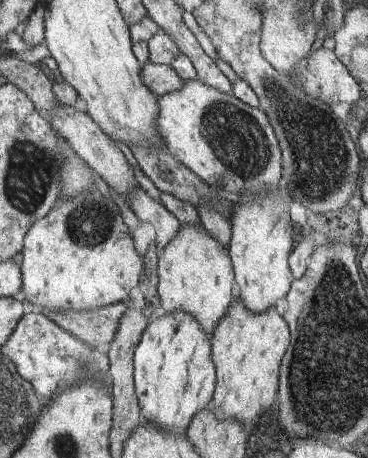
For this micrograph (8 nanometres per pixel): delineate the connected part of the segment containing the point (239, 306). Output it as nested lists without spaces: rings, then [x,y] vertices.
[[[236,296],[229,312],[222,321],[217,323],[213,335],[213,360],[217,365],[217,388],[214,399],[209,407],[221,420],[236,418],[244,425],[250,422],[258,423],[256,419],[264,411],[275,414],[277,410],[277,395],[281,380],[281,363],[285,359],[286,352],[290,347],[292,336],[288,322],[283,315],[272,306],[265,312],[253,312],[242,300]]]

